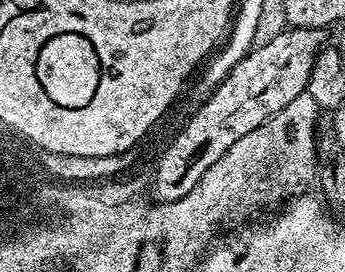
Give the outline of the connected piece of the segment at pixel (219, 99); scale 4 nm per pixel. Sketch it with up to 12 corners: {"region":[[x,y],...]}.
{"region":[[324,28],[249,51],[156,157],[159,204],[309,87]]}

